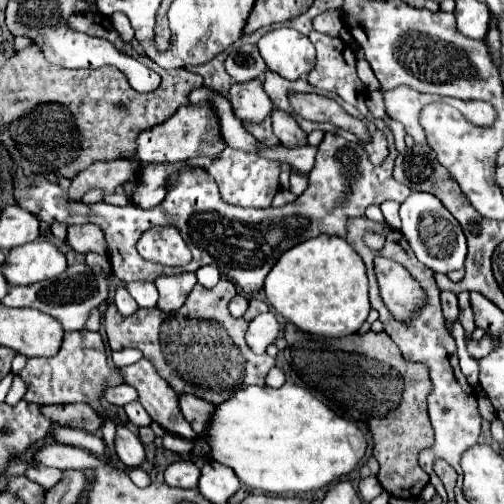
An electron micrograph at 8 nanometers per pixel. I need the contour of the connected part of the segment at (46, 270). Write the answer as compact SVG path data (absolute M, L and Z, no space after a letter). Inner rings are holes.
M29 242L7 252L3 276L11 286L29 286L59 276L67 268L65 254L51 242Z

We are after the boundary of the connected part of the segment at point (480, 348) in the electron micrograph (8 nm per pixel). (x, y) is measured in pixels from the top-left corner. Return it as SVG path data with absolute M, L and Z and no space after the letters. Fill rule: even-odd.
M485 334L481 340L469 342L467 350L479 360L479 358L487 356L487 354L489 354L493 348L497 348L497 346L499 346L499 338L497 338L497 336L491 336L491 334Z

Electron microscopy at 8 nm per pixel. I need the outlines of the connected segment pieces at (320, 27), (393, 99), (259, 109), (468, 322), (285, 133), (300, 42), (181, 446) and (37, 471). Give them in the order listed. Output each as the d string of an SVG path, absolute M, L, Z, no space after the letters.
M329 10L329 12L319 14L319 16L313 20L313 28L315 28L317 32L329 34L329 36L337 36L337 34L339 34L339 30L343 28L343 20L341 20L339 12Z
M397 86L395 90L387 90L383 92L383 98L387 114L393 120L399 120L405 126L405 132L413 136L415 142L425 142L423 128L419 126L419 110L425 104L435 102L435 98L431 98L431 94L419 94L407 86Z
M255 80L233 84L229 90L229 100L235 118L239 118L243 124L259 124L273 110L273 104L263 90L263 82Z
M459 292L459 322L465 328L465 340L471 340L471 332L475 330L473 310L469 304L469 292Z
M273 110L273 132L285 146L307 146L307 136L295 122L295 118L283 110Z
M275 28L267 32L257 46L267 68L287 80L307 78L315 66L315 46L293 28Z
M165 434L163 436L163 446L175 454L185 454L185 452L191 452L193 448L193 440L183 440L179 436L171 436L171 434Z
M33 466L27 470L27 478L39 482L41 486L45 488L51 488L59 482L59 478L63 478L65 470L59 470L59 468L49 468L49 466Z

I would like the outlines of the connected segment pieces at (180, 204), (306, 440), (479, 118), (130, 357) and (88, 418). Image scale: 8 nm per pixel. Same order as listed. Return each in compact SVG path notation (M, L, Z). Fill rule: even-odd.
M384 119L375 120L375 124L385 132L389 140L389 156L381 166L373 166L369 162L369 156L365 156L363 152L355 154L353 144L347 142L345 138L337 134L325 134L317 150L317 166L309 172L309 190L301 194L295 202L283 208L271 206L267 210L257 210L257 208L231 206L223 202L215 186L215 180L211 178L211 174L207 174L207 170L189 168L189 166L167 179L165 186L168 192L165 202L148 210L135 204L121 207L111 206L107 202L97 202L97 204L75 202L68 198L65 188L47 180L45 176L21 174L21 172L11 172L13 180L17 182L13 188L13 198L21 208L29 210L49 226L55 222L67 224L67 226L85 224L85 222L99 224L105 232L107 246L111 250L109 262L111 262L113 274L125 284L133 280L155 282L159 276L195 272L205 264L213 264L215 268L219 268L223 276L229 276L231 280L235 280L235 284L245 294L255 296L263 288L263 280L273 268L275 260L279 260L279 256L289 248L293 248L295 244L305 242L305 238L315 238L321 232L343 238L347 220L353 216L363 216L369 204L383 204L385 200L403 202L411 194L411 190L405 184L399 184L391 174L397 150L395 150L395 140L389 124ZM155 226L177 228L185 244L189 246L193 260L186 266L169 268L139 258L139 252L135 250L135 242L141 238L145 230ZM187 240L195 240L195 244L189 244ZM113 250L117 250L117 254L113 254Z
M285 382L281 388L247 386L245 390L239 390L235 396L223 402L223 406L217 406L213 416L215 418L211 420L211 430L207 438L211 454L207 458L231 466L243 484L263 492L285 494L325 488L331 482L353 472L367 450L367 438L355 420L337 416L327 404L323 404L311 392L294 383Z
M471 100L471 104L463 104L463 116L479 128L491 128L497 114L489 102Z
M125 348L125 350L113 352L115 366L127 366L127 364L133 364L133 362L137 362L141 358L143 358L143 354L139 350L133 350L133 348Z
M63 404L63 406L43 406L41 412L55 424L59 426L69 426L69 428L79 428L85 432L95 434L103 420L99 414L89 406L89 404Z

